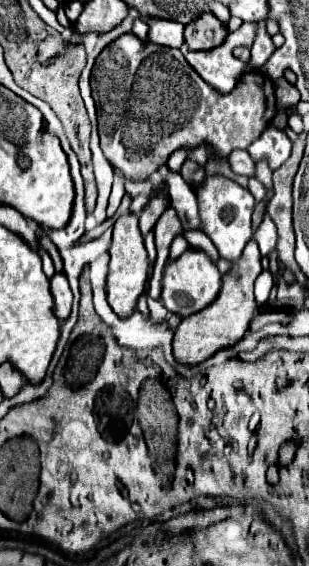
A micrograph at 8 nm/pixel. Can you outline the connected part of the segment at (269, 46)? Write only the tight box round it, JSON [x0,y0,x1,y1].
[250,21,274,69]

